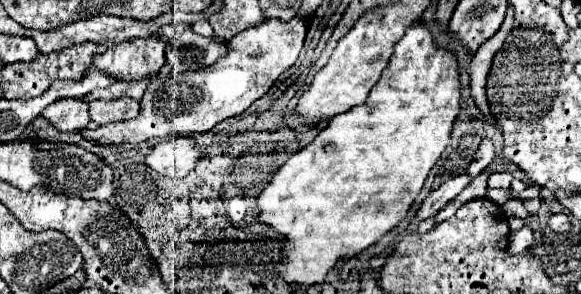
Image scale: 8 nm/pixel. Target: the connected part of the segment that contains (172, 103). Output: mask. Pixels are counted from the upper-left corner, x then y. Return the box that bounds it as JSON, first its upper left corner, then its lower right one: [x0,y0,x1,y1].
[81,16,307,144]

